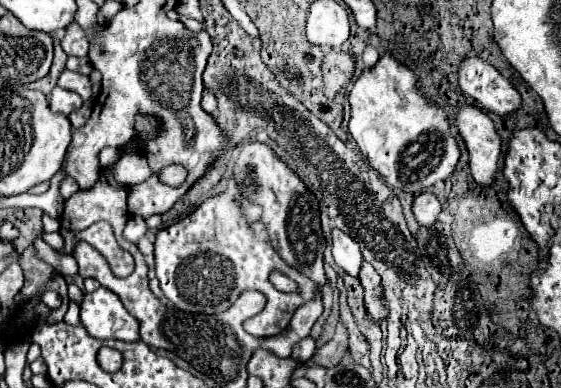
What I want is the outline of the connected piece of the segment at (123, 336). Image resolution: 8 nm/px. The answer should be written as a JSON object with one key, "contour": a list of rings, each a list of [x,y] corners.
{"contour":[[[100,286],[98,290],[84,294],[80,318],[94,338],[114,338],[122,342],[140,340],[140,322],[108,288]]]}

